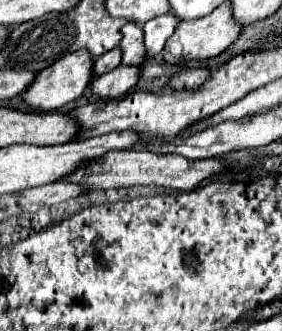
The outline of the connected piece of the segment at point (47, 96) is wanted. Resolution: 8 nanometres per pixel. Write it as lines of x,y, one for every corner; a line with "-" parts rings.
78,50
78,52
72,52
64,58
60,58
58,62
54,62
46,70
42,70
36,76
36,80
30,84
30,88
24,92
26,106
30,110
52,112
52,110
62,108
68,102
78,100
84,94
84,90
90,86
92,78
94,78
94,62
96,62
96,58
90,56
90,50

